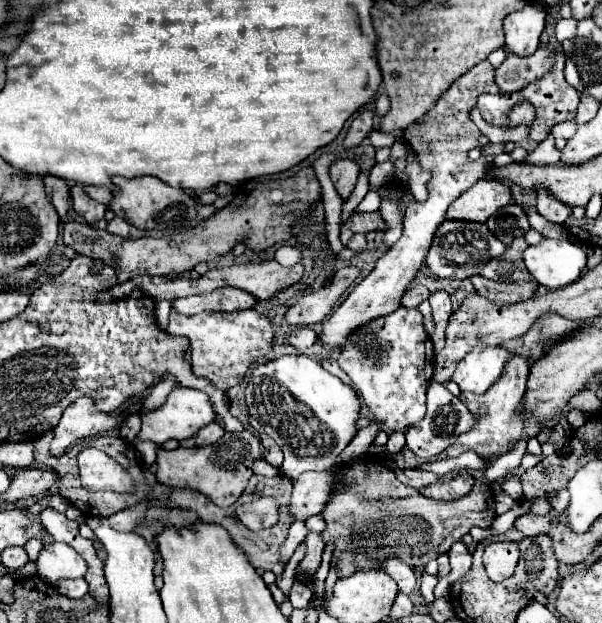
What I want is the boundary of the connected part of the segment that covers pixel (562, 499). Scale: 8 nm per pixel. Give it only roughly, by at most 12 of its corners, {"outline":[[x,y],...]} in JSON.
{"outline":[[567,489],[551,498],[551,505],[555,511],[556,524],[559,515],[569,503]]}

